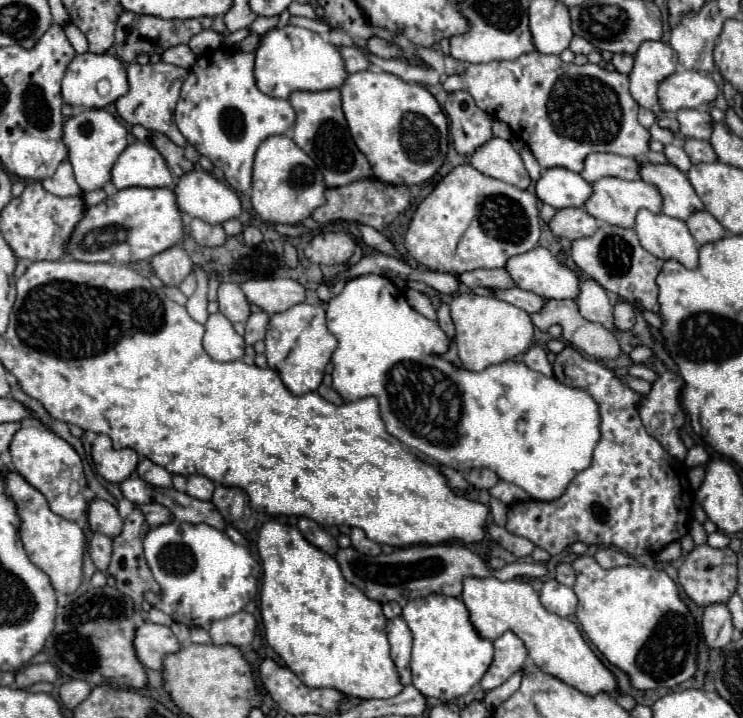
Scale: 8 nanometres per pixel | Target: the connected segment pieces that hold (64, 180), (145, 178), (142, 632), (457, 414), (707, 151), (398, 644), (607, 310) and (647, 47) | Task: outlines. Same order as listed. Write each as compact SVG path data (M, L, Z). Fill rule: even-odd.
M63 160L63 164L59 164L57 172L51 178L43 180L43 188L55 196L79 196L81 194L81 188L75 182L69 160Z
M133 142L131 146L127 146L117 158L111 176L111 182L117 188L159 188L173 186L175 182L163 156L159 156L157 148L149 146L147 142Z
M145 622L137 628L135 634L135 650L139 660L151 670L163 670L163 658L167 654L179 652L181 644L177 636L167 626L159 626L153 622Z
M365 274L365 276L357 276L351 282L347 282L343 292L339 296L333 296L327 304L327 328L331 334L337 336L337 342L339 342L339 346L331 358L331 362L335 366L333 368L333 388L339 392L339 396L345 402L355 402L365 396L375 396L379 400L381 416L385 420L387 432L391 436L395 436L397 440L401 440L403 444L407 444L409 448L425 454L425 458L435 460L447 468L455 468L459 472L473 470L473 468L491 468L501 480L521 486L533 500L541 500L541 502L551 502L551 500L557 500L559 496L563 496L563 492L567 490L567 484L573 480L573 476L589 466L593 448L599 442L599 406L595 404L593 396L587 390L567 386L567 384L559 382L557 378L547 378L547 376L527 368L523 362L513 362L513 360L493 364L493 366L485 368L483 372L469 372L465 368L455 368L445 358L439 358L449 350L447 334L441 330L441 326L437 322L427 320L423 314L419 314L415 308L411 308L403 290L397 290L397 286L389 278L377 276L377 274Z
M687 138L683 144L683 150L687 152L687 156L691 158L693 164L701 164L701 162L715 162L717 154L711 148L709 142L705 140L695 140L695 138Z
M401 616L387 620L387 638L391 644L391 658L401 676L401 684L407 686L407 684L411 684L409 660L411 660L413 636L411 636L411 630L407 628L407 622Z
M581 280L581 294L577 298L577 304L579 304L579 312L583 318L591 322L599 322L607 330L617 332L615 322L613 322L611 300L607 292L595 280Z
M643 42L635 54L635 66L633 66L633 72L629 74L629 82L631 82L633 100L639 106L655 112L657 124L661 128L671 130L675 134L675 138L683 140L677 118L667 116L657 98L659 84L667 76L671 76L675 70L677 70L677 56L671 46L667 46L663 42Z

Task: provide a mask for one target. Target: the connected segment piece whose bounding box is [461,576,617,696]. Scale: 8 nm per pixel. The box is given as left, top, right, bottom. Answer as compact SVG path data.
M469 576L463 578L461 600L469 610L469 620L481 638L495 640L503 632L511 630L523 640L529 656L545 674L551 674L589 696L617 690L615 676L601 664L601 660L595 656L589 644L581 638L579 628L569 618L561 618L557 614L547 612L539 602L539 594L533 590L529 582L521 580L499 582L493 576L487 578Z

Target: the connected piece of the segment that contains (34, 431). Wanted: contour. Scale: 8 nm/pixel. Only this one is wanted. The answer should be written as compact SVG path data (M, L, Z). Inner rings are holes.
M29 426L29 428L19 428L19 432L13 436L11 442L11 458L13 458L13 468L17 474L21 474L33 488L37 488L49 502L49 508L67 518L77 522L85 512L87 512L87 500L83 495L80 495L85 488L85 476L83 476L83 464L79 454L63 440L59 438L55 432L41 428L41 426ZM77 482L77 488L71 490L71 486Z

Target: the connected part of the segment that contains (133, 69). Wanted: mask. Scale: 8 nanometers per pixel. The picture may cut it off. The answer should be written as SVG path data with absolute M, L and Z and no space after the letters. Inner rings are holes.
M157 62L157 64L147 64L147 66L131 64L127 68L127 76L129 76L129 92L115 102L117 114L131 126L141 124L151 132L169 136L177 146L185 146L187 140L179 132L175 120L173 120L173 112L175 112L175 104L179 98L181 84L187 78L187 70L167 64L167 62Z

